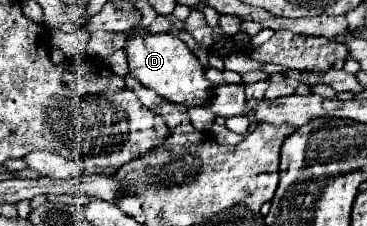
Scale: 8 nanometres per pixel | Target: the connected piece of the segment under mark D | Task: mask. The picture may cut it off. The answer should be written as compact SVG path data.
M135 27L127 33L123 51L127 55L131 77L139 79L145 87L159 93L171 103L181 105L205 105L211 95L211 81L203 77L203 65L189 51L189 47L173 33L155 33L151 35L143 27Z

